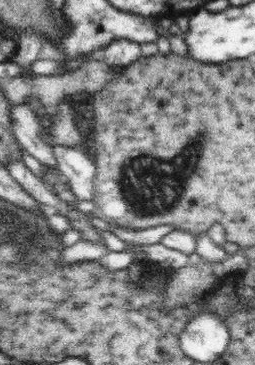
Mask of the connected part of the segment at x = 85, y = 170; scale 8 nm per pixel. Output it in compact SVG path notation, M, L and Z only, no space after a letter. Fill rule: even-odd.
M55 145L52 151L57 159L58 171L69 181L71 193L78 200L92 200L95 194L96 164L81 147Z

